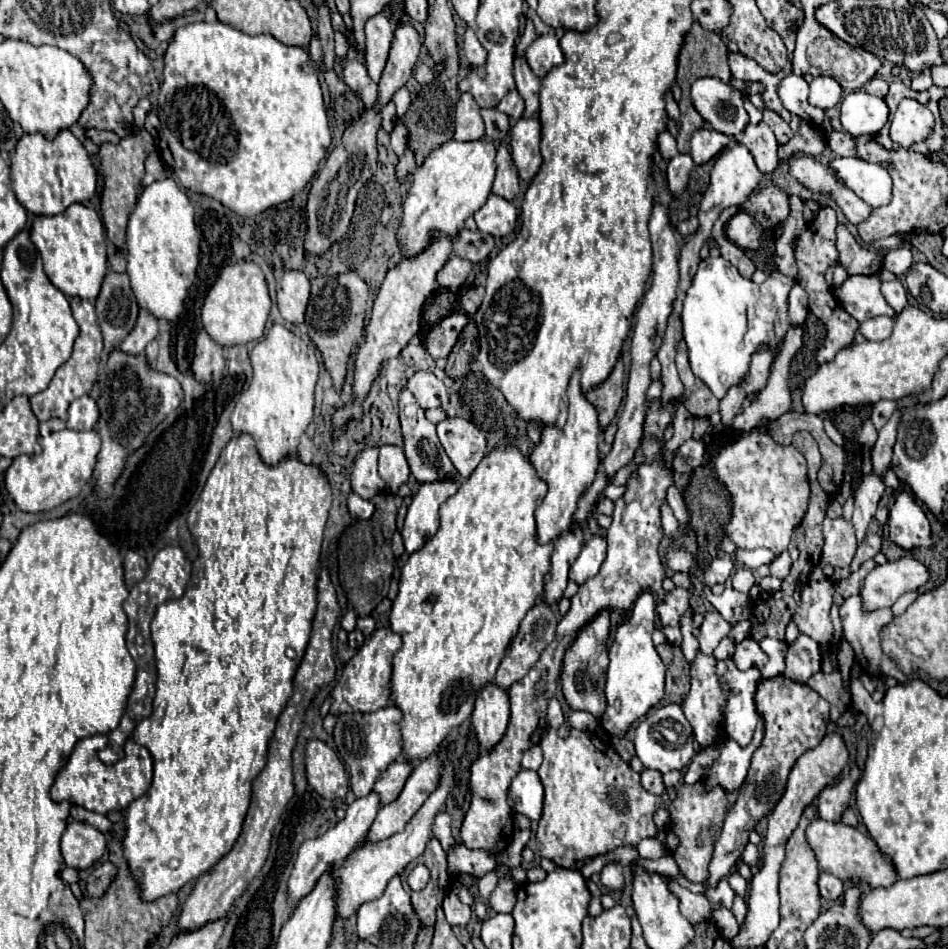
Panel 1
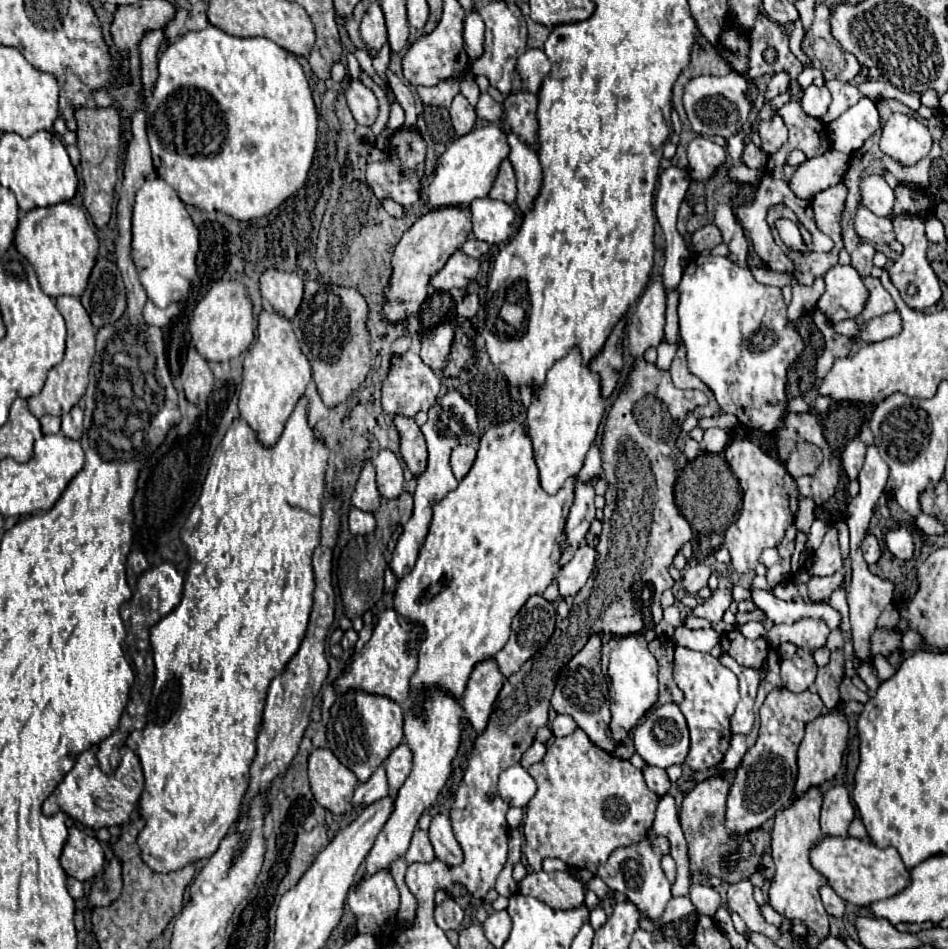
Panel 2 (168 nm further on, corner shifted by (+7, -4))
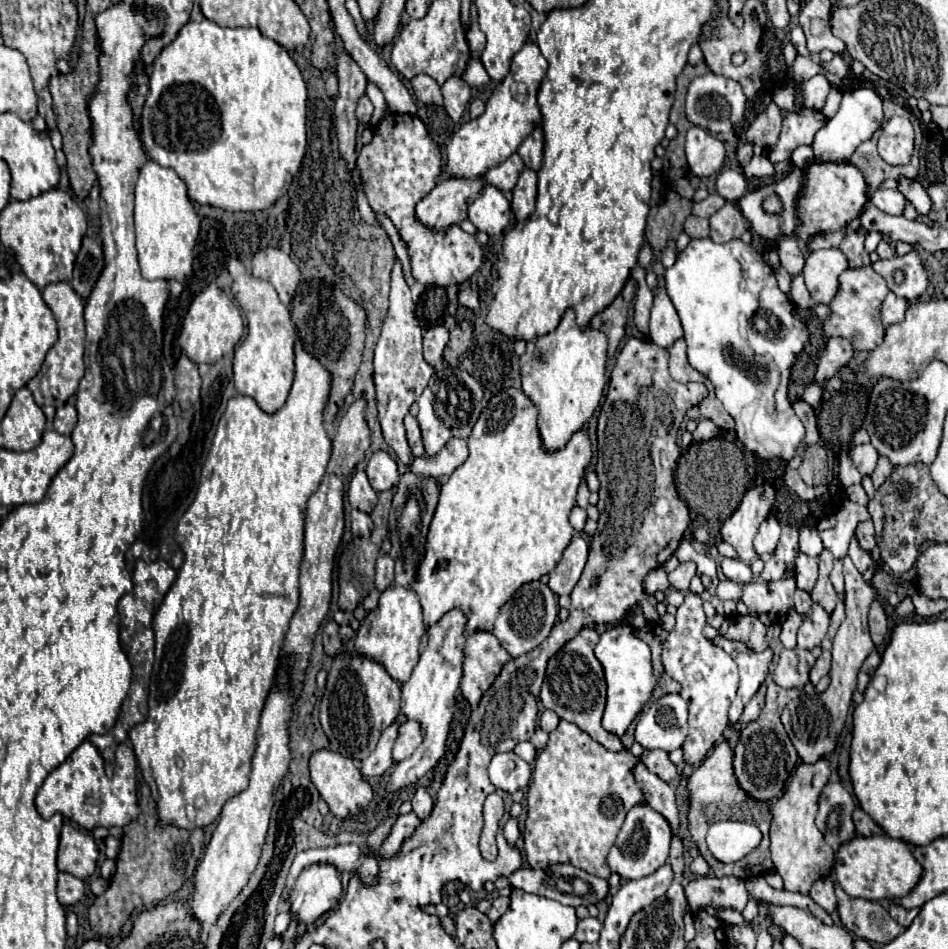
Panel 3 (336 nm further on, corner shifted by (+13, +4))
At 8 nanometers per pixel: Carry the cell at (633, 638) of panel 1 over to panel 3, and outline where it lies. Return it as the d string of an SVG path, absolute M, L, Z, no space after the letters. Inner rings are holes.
M614 626L600 634L600 642L594 648L596 658L600 660L608 686L608 700L602 718L604 730L622 736L630 722L638 716L642 706L650 700L652 690L656 686L656 678L652 674L650 664L650 648L634 634L632 626Z

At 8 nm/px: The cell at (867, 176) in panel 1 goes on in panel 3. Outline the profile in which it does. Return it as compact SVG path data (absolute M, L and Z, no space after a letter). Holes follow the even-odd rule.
M878 188L872 196L872 204L886 212L886 214L902 214L904 210L904 204L906 204L906 198L898 192L898 190L884 190L884 188Z

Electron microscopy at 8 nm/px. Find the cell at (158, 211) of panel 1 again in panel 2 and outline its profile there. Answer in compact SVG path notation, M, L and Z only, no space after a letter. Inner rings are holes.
M162 178L146 180L136 192L134 216L132 216L132 258L138 266L140 282L148 298L158 306L166 308L170 302L184 298L191 289L192 278L197 275L198 228L194 226L184 202L176 190Z

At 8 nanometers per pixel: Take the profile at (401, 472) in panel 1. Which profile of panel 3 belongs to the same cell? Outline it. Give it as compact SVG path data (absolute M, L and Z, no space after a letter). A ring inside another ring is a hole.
M376 450L370 456L370 462L366 466L366 474L368 474L368 480L372 482L372 488L376 492L390 490L400 480L396 460L388 452L384 452L384 450Z

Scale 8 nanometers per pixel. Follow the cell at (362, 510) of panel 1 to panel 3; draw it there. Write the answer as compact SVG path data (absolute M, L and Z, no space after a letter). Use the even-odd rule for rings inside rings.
M354 508L350 518L352 518L352 534L354 536L364 536L364 534L368 534L368 530L372 530L372 520L368 514Z

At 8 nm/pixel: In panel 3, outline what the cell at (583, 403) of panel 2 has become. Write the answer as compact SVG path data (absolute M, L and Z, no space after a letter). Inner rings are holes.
M566 310L560 326L554 332L526 344L526 354L520 358L520 376L522 376L522 392L538 408L538 430L544 450L548 452L562 450L572 438L572 434L584 428L584 424L590 420L590 416L600 404L606 386L606 336L592 328L582 332L574 320L574 312Z

